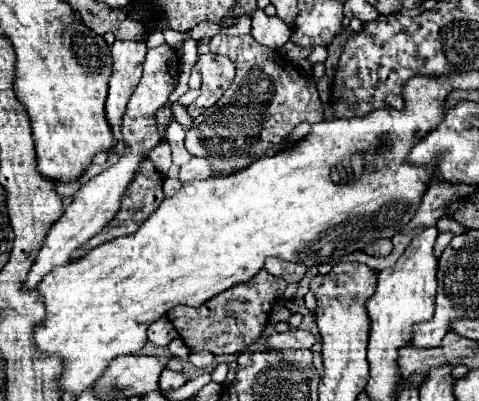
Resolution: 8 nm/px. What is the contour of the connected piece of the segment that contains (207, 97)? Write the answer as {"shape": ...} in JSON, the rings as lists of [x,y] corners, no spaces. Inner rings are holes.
{"shape":[[[199,55],[197,63],[201,65],[201,97],[187,107],[191,117],[199,117],[207,107],[213,107],[235,77],[235,65],[223,55]]]}

